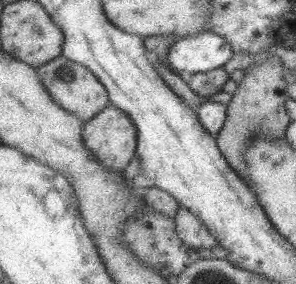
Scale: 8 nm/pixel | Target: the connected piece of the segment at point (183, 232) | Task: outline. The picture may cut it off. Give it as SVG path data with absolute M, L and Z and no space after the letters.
M179 206L173 221L174 231L176 231L178 239L186 247L194 248L195 250L199 248L210 250L219 246L218 241L212 235L208 235L206 227L200 223L200 218L196 218L194 214L190 214L188 209Z

